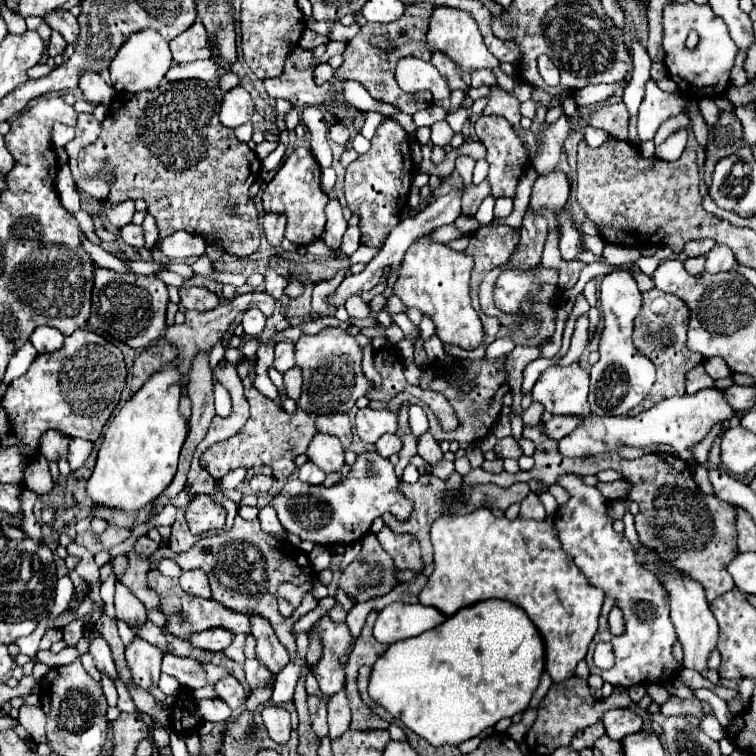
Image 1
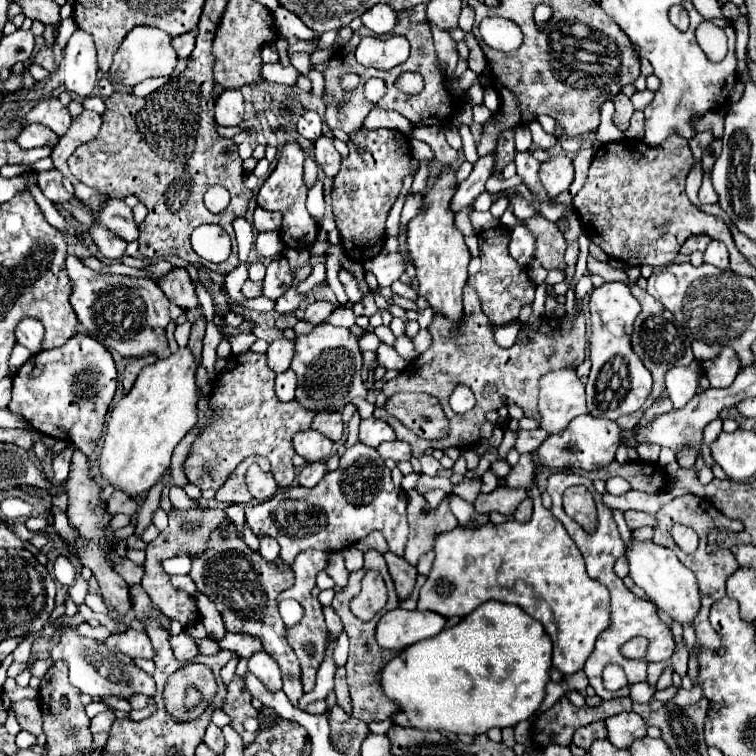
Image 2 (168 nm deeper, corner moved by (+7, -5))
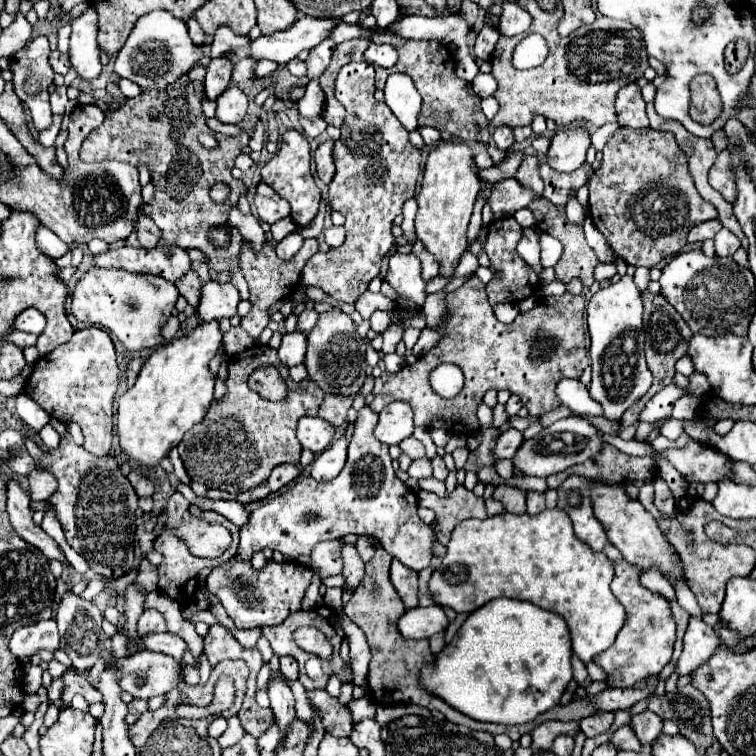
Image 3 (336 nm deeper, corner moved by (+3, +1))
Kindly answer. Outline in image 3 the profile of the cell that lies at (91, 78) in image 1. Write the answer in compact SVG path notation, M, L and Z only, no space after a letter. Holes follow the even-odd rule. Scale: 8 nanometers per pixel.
M89 6L77 20L71 22L73 34L69 44L71 68L83 78L93 80L101 72L99 42L97 42L97 12Z

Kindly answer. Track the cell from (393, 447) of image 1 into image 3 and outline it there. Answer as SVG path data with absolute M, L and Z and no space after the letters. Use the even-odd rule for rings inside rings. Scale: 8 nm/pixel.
M413 436L401 440L401 442L399 442L399 448L401 448L401 452L405 452L405 454L407 454L409 458L413 458L413 460L425 456L425 450L423 450L421 442L419 442L417 438L413 438Z

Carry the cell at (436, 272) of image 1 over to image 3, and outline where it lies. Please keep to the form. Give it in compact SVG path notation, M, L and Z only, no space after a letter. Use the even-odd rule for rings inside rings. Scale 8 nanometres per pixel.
M443 142L439 144L425 162L421 192L417 196L419 212L415 218L417 238L423 246L439 260L439 276L451 278L459 264L461 254L467 250L467 226L471 220L473 204L479 192L479 178L471 170L473 168L473 152L467 144Z

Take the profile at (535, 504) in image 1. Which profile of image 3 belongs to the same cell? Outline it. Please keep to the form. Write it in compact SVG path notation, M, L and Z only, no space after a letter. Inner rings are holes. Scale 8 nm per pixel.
M527 492L527 512L529 514L539 514L545 510L545 496L541 492Z

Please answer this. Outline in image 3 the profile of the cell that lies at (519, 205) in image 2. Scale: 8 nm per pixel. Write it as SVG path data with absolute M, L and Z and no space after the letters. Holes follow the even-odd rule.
M525 156L515 178L523 186L529 186L529 190L533 190L533 194L537 194L537 198L541 198L543 196L543 180L537 174L537 164L539 164L537 156Z

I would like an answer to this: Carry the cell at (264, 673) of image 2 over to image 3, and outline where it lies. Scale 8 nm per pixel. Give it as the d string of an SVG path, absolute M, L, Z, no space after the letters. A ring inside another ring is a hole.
M273 656L269 660L271 666L271 680L269 680L269 700L271 700L271 710L279 722L281 736L285 736L289 722L295 718L295 699L287 680L279 672L279 658Z

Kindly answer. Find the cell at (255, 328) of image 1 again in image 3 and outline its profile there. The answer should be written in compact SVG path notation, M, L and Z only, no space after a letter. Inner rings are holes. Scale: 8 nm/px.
M209 280L203 286L203 296L199 304L199 316L201 320L217 320L217 318L231 318L237 314L239 304L239 292L233 284L221 284L215 280Z

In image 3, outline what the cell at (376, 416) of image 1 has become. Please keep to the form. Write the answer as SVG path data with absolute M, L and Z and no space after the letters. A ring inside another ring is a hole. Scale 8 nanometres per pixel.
M391 402L379 412L375 438L383 444L399 444L413 434L413 410L407 402Z

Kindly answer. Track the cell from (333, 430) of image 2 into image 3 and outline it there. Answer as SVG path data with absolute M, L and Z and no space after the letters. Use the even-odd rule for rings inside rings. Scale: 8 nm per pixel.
M327 394L321 408L319 408L319 418L327 420L333 426L343 426L347 422L347 410L349 408L351 408L351 398L349 396Z

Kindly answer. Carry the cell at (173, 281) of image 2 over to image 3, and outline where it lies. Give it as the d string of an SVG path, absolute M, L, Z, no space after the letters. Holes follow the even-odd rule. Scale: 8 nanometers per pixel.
M119 248L95 256L95 266L99 268L121 268L129 272L157 274L169 282L177 282L191 270L191 260L183 248Z

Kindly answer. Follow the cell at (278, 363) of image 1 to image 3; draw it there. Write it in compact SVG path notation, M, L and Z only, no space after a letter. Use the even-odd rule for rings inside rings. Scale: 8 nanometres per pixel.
M287 332L283 334L283 342L279 346L279 360L287 368L297 366L305 360L305 348L307 348L307 336L303 332Z

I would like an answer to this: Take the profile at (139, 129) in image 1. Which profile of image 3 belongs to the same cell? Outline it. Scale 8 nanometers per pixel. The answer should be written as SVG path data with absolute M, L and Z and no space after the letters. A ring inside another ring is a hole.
M197 64L193 66L193 70L189 70L189 74L183 74L181 78L177 78L177 82L173 82L173 86L167 86L165 90L145 90L141 96L137 98L127 98L121 106L113 106L109 104L105 110L105 122L95 128L83 142L79 158L83 162L107 162L107 160L117 160L117 162L129 162L133 166L141 166L145 164L151 172L151 182L155 188L153 200L149 204L145 204L145 214L157 224L157 228L161 230L161 242L157 246L181 246L181 248L197 248L203 254L209 256L209 272L211 278L217 282L229 282L239 286L241 298L247 300L247 290L241 290L243 280L241 280L241 270L239 270L239 256L241 256L241 246L243 246L243 236L239 234L237 228L229 228L231 234L231 244L227 246L227 250L219 250L213 248L211 242L207 240L207 228L215 226L215 224L225 224L229 220L229 210L237 204L239 196L247 192L247 186L241 180L235 180L231 176L231 168L235 164L235 158L243 152L243 148L249 142L247 132L241 132L237 136L223 136L213 132L207 126L207 118L201 110L201 102L205 98L205 74L207 74L207 66L205 64ZM209 132L211 136L215 136L217 146L215 148L205 148L199 142L199 134ZM171 180L179 180L181 184L175 186L173 190L167 190L167 182ZM215 182L225 182L231 186L231 196L227 198L225 204L213 204L209 198L209 188Z

